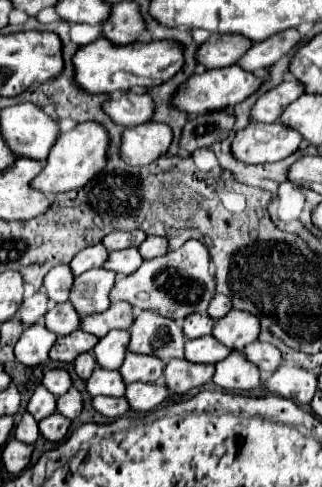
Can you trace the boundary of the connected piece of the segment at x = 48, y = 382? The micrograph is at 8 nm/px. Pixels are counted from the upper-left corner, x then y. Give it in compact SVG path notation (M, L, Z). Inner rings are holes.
M55 368L55 370L49 370L49 372L43 376L41 384L43 384L51 394L61 396L61 394L65 394L65 392L71 388L71 376L69 376L63 368Z

